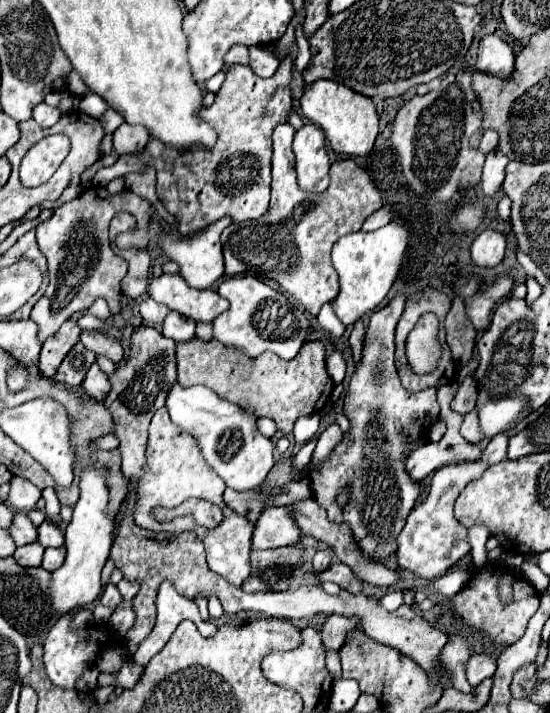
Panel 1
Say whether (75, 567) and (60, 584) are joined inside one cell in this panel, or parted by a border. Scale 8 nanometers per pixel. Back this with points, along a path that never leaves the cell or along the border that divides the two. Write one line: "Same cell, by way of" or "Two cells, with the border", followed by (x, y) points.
Same cell, by way of (65, 574)

